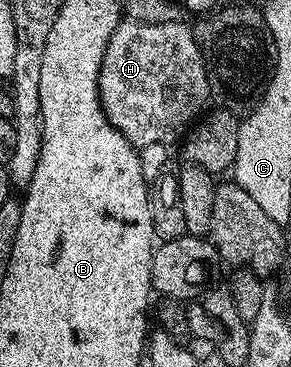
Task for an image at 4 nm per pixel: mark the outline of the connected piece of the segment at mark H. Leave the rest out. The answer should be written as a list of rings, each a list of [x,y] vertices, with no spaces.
[[[122,20],[105,47],[97,87],[101,106],[109,121],[137,149],[152,143],[176,144],[206,110],[212,96],[204,57],[196,36],[190,26],[188,29],[181,21],[147,24]]]

